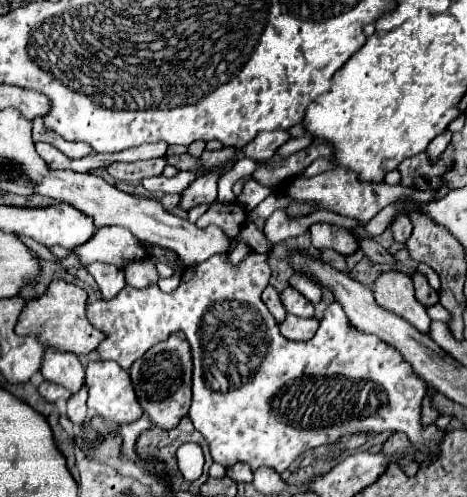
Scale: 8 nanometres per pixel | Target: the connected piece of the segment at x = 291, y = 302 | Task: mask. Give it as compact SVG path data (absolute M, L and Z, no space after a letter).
M287 287L281 293L281 301L283 301L287 313L293 313L299 317L313 317L313 303L309 303L309 299L305 299L297 289Z

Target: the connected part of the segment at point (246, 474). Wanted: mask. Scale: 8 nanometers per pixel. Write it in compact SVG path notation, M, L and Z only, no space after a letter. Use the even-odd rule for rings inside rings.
M243 463L233 465L231 469L227 469L227 475L233 477L235 481L251 481L253 479L253 473L251 473L249 465L243 465Z

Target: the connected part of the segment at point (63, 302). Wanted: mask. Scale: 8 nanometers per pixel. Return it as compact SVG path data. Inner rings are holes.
M53 281L41 299L29 301L23 307L15 331L21 337L25 335L37 337L43 343L43 347L85 355L103 341L103 333L97 331L85 317L85 303L87 303L87 293L83 289L65 281Z

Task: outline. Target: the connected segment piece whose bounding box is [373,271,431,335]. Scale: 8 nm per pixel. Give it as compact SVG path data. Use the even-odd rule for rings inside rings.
M401 271L381 273L373 285L373 293L381 307L395 311L395 315L401 315L405 321L413 323L417 331L427 335L431 333L431 319L427 315L427 309L415 299L413 281L409 275Z

